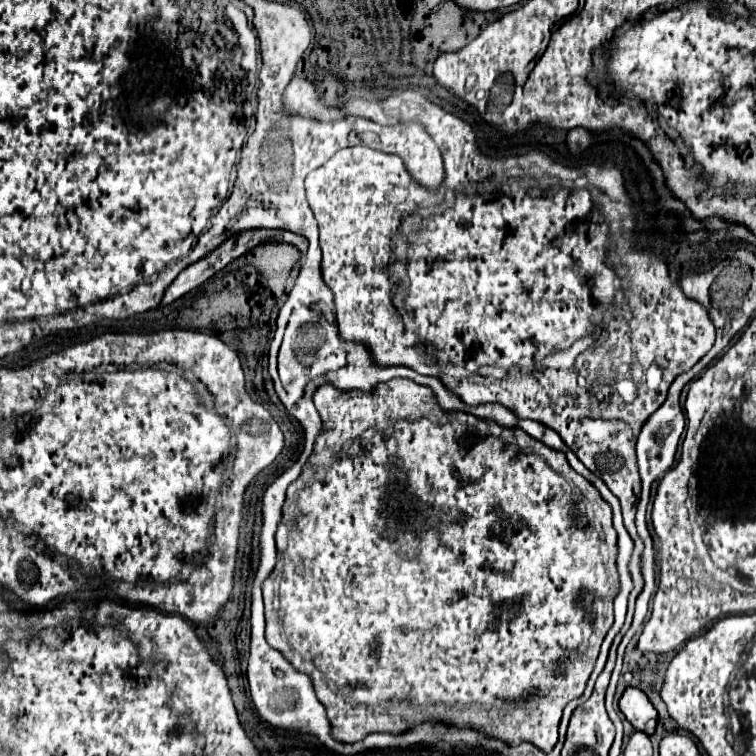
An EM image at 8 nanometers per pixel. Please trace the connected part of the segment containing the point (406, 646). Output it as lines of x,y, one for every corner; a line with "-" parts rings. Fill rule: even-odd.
392,379
392,381
390,381
390,383
382,383
382,385
378,385
378,387
376,387
376,391
374,391
374,393
362,393
362,391
348,391
348,393
344,393
344,391
338,391
338,389
334,389
334,387
332,387
332,385
322,385
322,387
320,387
320,389
318,389
318,391
316,391
316,393
314,393
314,405
316,405
316,409
318,409
318,413
320,413
320,417
322,417
322,421
324,421
324,429
322,429
322,433
320,433
320,435
318,435
318,439
316,439
316,445
314,445
314,453
312,453
312,455
310,455
310,459
308,459
308,465
305,465
305,466
304,466
304,467
303,467
303,470
302,470
302,473
301,473
301,474
300,474
300,476
299,476
299,477
298,477
298,479
297,479
297,480
296,480
296,481
294,481
294,482
293,482
293,483
292,483
292,484
290,484
290,486
289,486
289,487
288,487
288,489
287,489
287,493
286,493
286,500
285,500
285,503
284,503
284,506
283,506
283,509
282,509
282,521
281,521
281,522
280,522
280,525
279,525
279,526
278,526
278,533
276,533
276,547
278,547
278,565
276,565
276,571
274,571
274,573
272,573
272,575
270,575
270,577
268,577
268,579
266,579
266,583
264,583
264,585
262,585
262,593
264,593
264,607
266,607
266,639
268,639
268,643
270,643
270,645
272,645
272,647
274,647
274,649
278,649
278,651
280,651
280,653
284,653
284,655
286,655
286,657
288,657
288,659
290,659
290,663
292,663
292,665
294,665
294,667
298,667
298,669
300,669
300,671
304,671
304,673
308,673
308,675
310,675
310,679
312,679
312,683
314,683
314,689
316,689
316,695
318,695
318,699
320,699
320,703
322,703
322,705
324,705
324,707
326,707
326,711
328,711
328,719
330,719
330,723
332,723
332,735
334,735
334,739
338,739
338,741
342,741
342,743
354,743
354,741
362,741
362,737
366,737
366,735
370,735
370,733
376,733
376,731
390,731
390,733
402,733
402,729
404,729
404,731
406,731
406,729
412,729
412,727
414,727
414,725
419,725
419,724
421,724
421,723
422,723
422,722
424,722
424,721
425,721
425,720
427,720
427,719
434,719
434,720
437,720
437,721
443,721
443,722
446,722
446,723
447,723
447,724
448,724
448,725
456,725
456,727
458,727
458,728
472,728
472,729
473,729
473,728
476,728
476,729
480,729
480,731
486,731
486,733
488,733
488,735
492,735
492,737
498,737
498,739
502,739
502,741
504,741
504,743
510,743
510,745
518,745
518,743
522,743
522,741
530,741
530,743
534,743
534,745
536,745
536,747
540,747
540,749
544,749
544,751
550,751
550,749
552,749
552,747
554,747
554,745
556,745
556,741
558,741
558,723
560,723
560,717
562,717
562,709
564,709
564,707
566,707
566,703
568,703
568,701
572,701
572,699
576,699
576,697
580,697
580,695
582,695
582,691
584,691
584,687
586,687
586,681
588,681
588,677
590,677
590,673
566,673
566,659
568,659
568,657
576,657
576,655
580,655
580,653
582,653
582,651
584,651
584,649
586,649
586,647
588,647
588,645
590,645
590,641
594,641
594,645
598,645
598,641
600,641
600,639
602,639
602,629
606,629
606,613
612,613
612,605
610,605
610,603
612,603
612,599
614,599
614,595
616,595
616,591
618,591
618,581
616,581
616,571
614,571
614,565
610,565
610,557
606,557
606,567
604,567
604,559
602,559
602,553
600,553
600,545
602,545
602,539
604,539
604,543
606,543
606,551
608,551
608,547
610,547
610,545
616,545
616,531
614,531
614,527
612,527
612,515
610,515
610,507
608,507
608,505
606,505
606,503
604,503
604,501
602,501
602,497
600,497
600,493
598,493
598,491
594,491
594,487
592,487
592,485
590,485
590,483
586,483
586,479
584,479
584,477
580,477
580,475
578,475
578,473
574,473
574,471
572,471
572,469
570,469
570,467
564,467
564,465
558,465
558,463
566,463
566,457
564,457
564,453
560,453
560,451
554,451
554,449
550,449
550,447
546,447
546,445
542,445
542,443
540,443
540,441
536,441
536,439
532,439
532,437
530,437
530,435
526,435
526,433
522,433
522,429
504,429
504,427
500,427
500,425
496,425
496,423
494,423
494,421
486,421
486,419
478,419
478,417
474,417
474,415
468,415
468,413
458,413
458,411
454,411
454,413
450,413
450,411
442,411
442,409
440,409
440,407
438,407
438,403
436,403
436,399
434,399
434,395
432,395
432,391
430,391
430,389
428,389
428,387
422,387
422,385
418,385
418,383
414,383
414,381
410,381
410,379
-
394,471
420,471
420,473
418,473
418,475
412,475
412,473
394,473
-
282,625
284,625
284,631
286,631
286,635
288,635
288,641
290,641
290,645
292,645
292,647
294,647
294,649
296,649
296,651
298,651
298,653
294,653
294,649
290,649
290,645
288,645
288,641
286,641
286,635
284,635
284,633
282,633
-
322,673
324,673
324,675
326,675
326,677
328,677
328,679
330,679
330,681
334,681
334,683
336,683
336,687
338,687
338,689
340,689
340,691
338,691
338,689
336,689
336,687
332,687
332,685
330,685
330,681
326,681
326,677
322,677

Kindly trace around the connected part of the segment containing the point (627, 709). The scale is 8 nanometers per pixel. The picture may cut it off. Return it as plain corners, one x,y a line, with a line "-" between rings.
628,687
620,699
620,711
624,717
632,723
634,729
644,731
646,735
652,735
656,729
658,713
654,705
648,701
648,697
634,687

